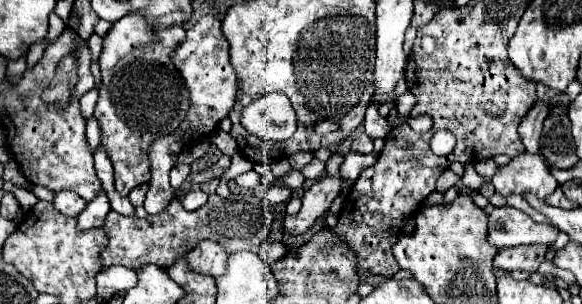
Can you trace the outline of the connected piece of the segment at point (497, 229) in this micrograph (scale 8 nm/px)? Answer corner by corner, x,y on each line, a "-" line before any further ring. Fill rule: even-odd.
503,206
495,208
489,214
489,242
497,248
511,248
521,244
553,244
557,238
557,230
543,222
533,222
525,212

